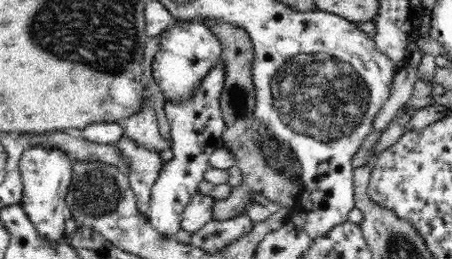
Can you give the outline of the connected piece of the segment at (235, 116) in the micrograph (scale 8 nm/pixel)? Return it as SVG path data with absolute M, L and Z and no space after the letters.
M203 20L203 23L217 36L221 42L221 57L224 61L225 79L220 95L220 110L225 122L225 129L222 133L222 141L227 147L242 173L242 184L231 187L229 196L223 200L214 200L214 211L212 219L228 220L239 215L244 207L250 203L252 192L262 193L272 201L274 207L291 207L297 197L297 182L292 181L285 175L278 175L275 169L269 166L256 145L255 133L257 123L252 112L255 111L255 86L252 85L251 63L254 59L253 42L244 29L239 29L230 23L222 21Z

